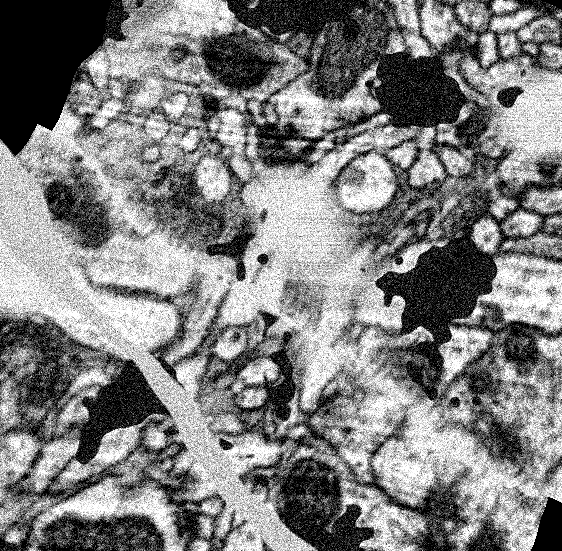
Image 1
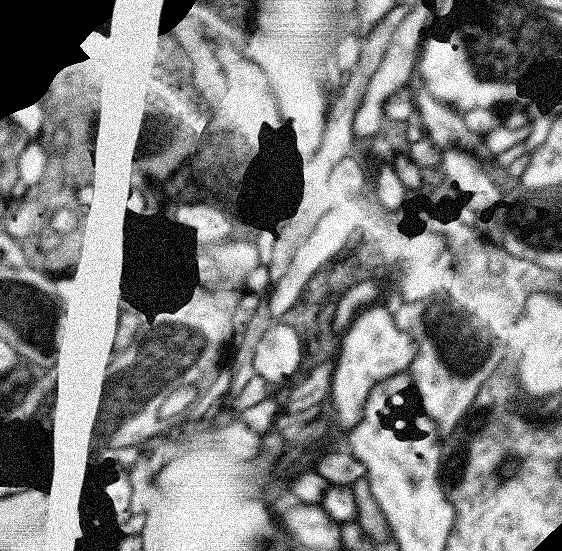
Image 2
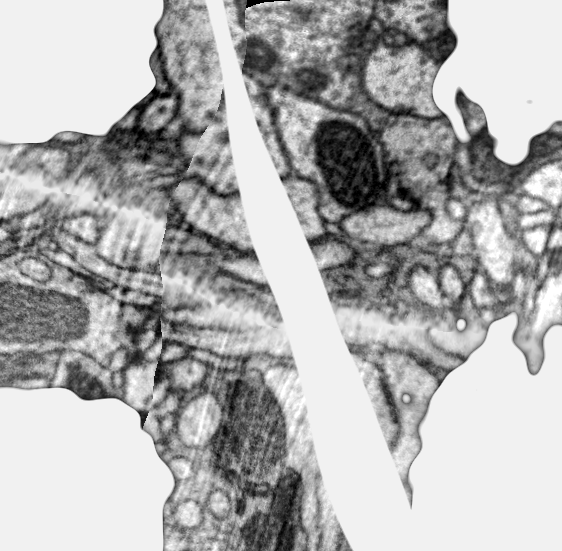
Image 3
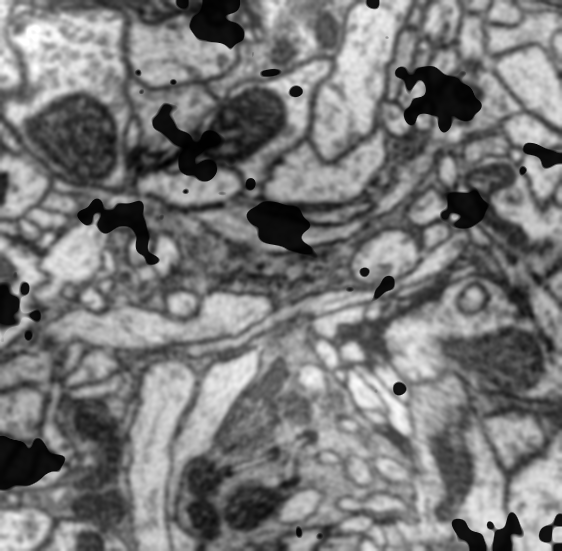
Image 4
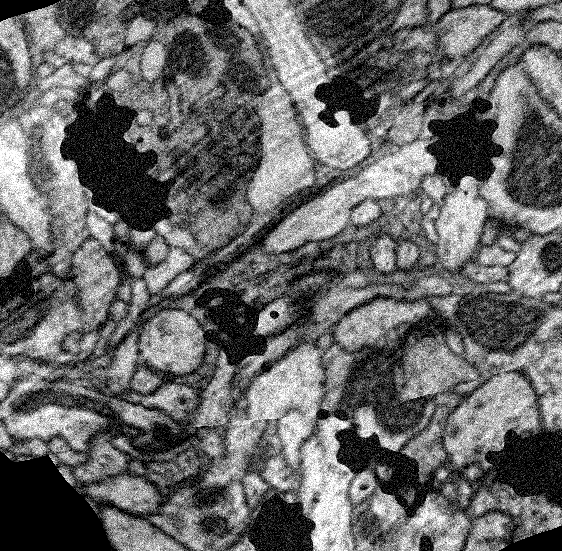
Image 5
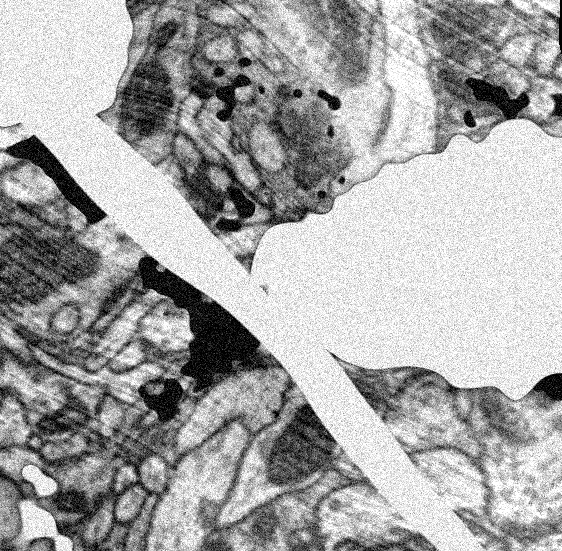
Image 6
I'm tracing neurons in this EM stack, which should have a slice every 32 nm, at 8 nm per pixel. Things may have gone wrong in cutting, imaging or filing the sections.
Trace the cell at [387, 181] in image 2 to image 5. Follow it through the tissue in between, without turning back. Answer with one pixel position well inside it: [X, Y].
[382, 252]

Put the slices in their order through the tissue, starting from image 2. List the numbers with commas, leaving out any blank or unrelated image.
2, 3, 1, 6, 4, 5

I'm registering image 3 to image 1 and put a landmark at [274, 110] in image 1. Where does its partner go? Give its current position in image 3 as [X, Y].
[114, 353]

